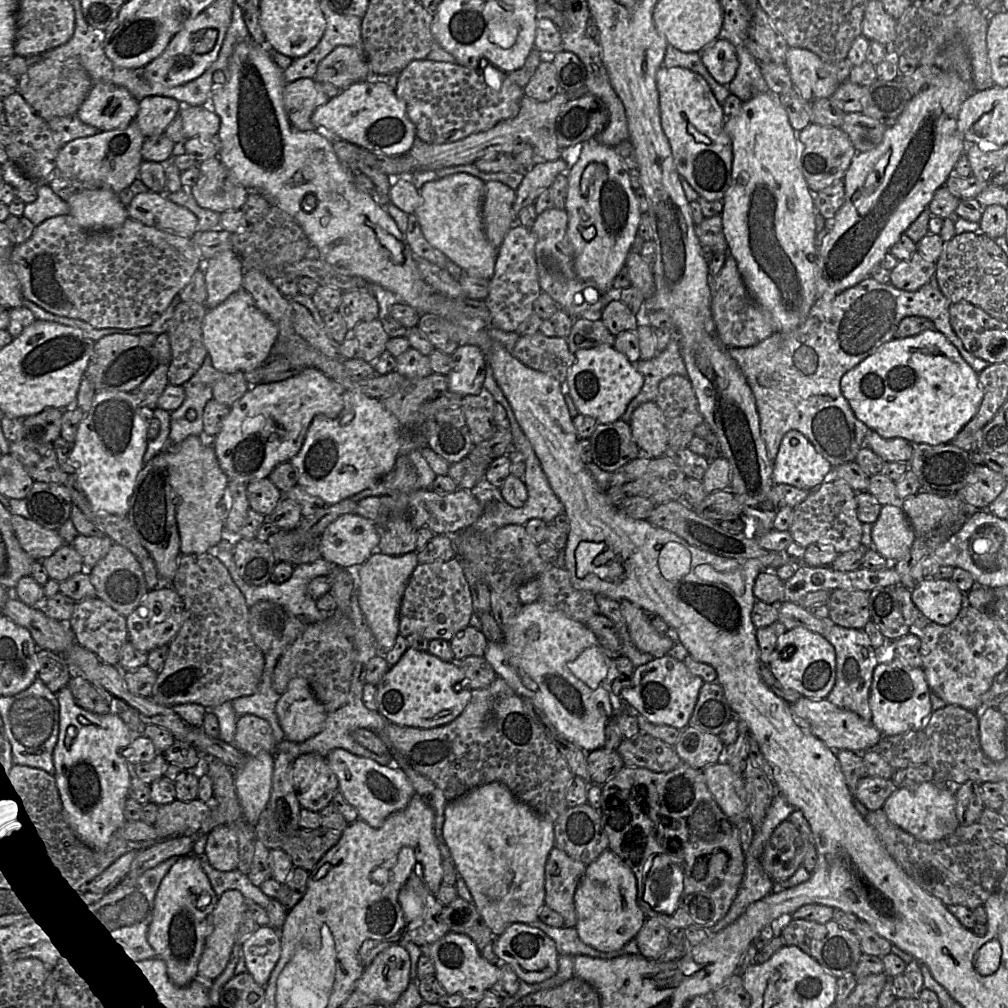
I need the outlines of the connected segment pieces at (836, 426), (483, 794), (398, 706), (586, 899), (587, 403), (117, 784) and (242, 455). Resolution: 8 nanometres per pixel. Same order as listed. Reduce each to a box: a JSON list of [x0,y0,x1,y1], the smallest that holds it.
[[723,275,991,467],[443,782,555,936],[376,648,472,728],[574,849,647,952],[566,345,644,424],[53,686,135,850],[211,367,346,484]]

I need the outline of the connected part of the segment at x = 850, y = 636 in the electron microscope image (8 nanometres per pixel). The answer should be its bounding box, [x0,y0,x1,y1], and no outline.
[823,624,878,722]

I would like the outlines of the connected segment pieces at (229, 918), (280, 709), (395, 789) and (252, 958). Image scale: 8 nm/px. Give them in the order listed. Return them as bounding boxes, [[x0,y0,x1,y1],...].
[[197,890,246,980],[275,677,328,743],[325,748,415,828],[241,926,280,987]]

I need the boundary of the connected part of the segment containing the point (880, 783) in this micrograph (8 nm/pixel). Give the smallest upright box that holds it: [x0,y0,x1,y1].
[852,777,896,811]

